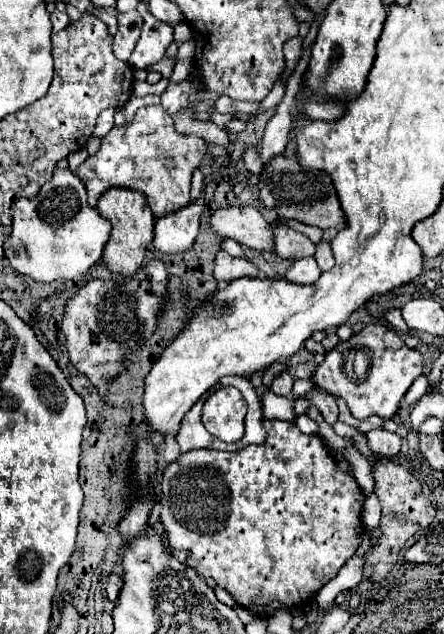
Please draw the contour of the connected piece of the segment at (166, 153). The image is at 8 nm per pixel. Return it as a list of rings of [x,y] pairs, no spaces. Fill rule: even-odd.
[[[146,106],[136,112],[132,124],[114,126],[94,156],[76,168],[76,176],[88,190],[88,204],[94,208],[98,198],[110,188],[130,188],[146,196],[154,216],[174,212],[190,204],[192,172],[204,164],[208,142],[196,136],[184,136],[174,130],[174,120],[162,106]]]

